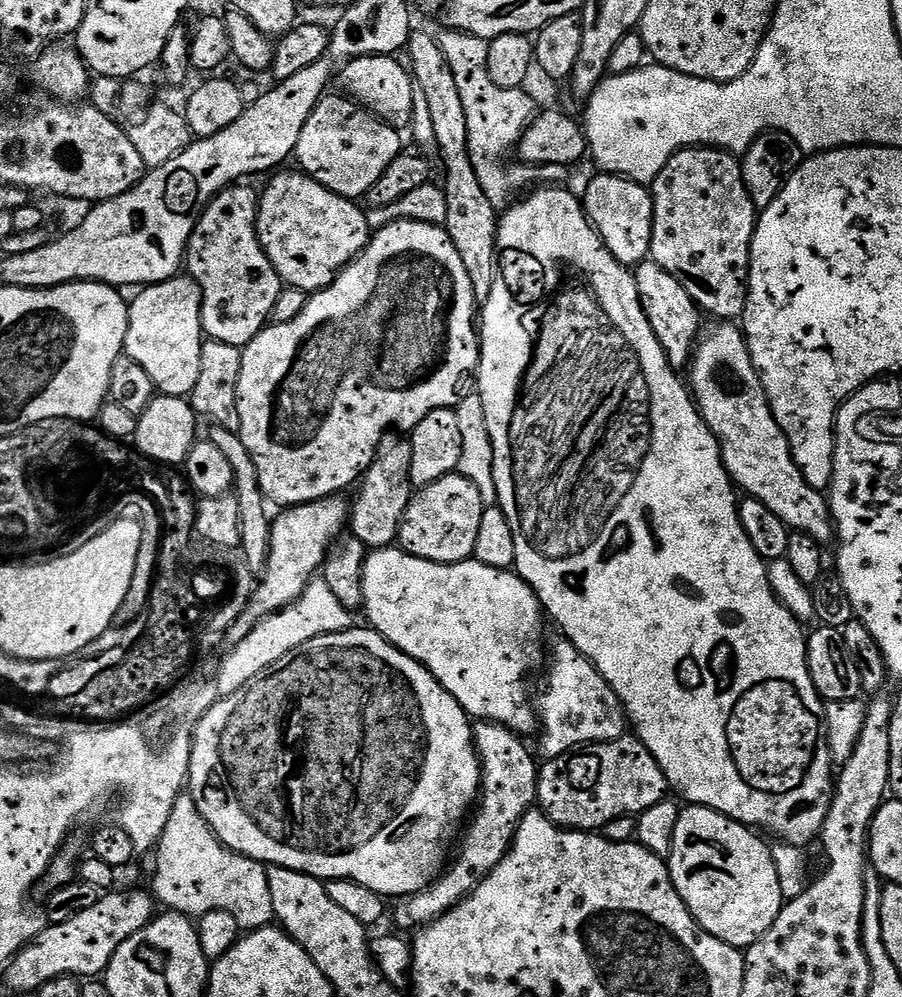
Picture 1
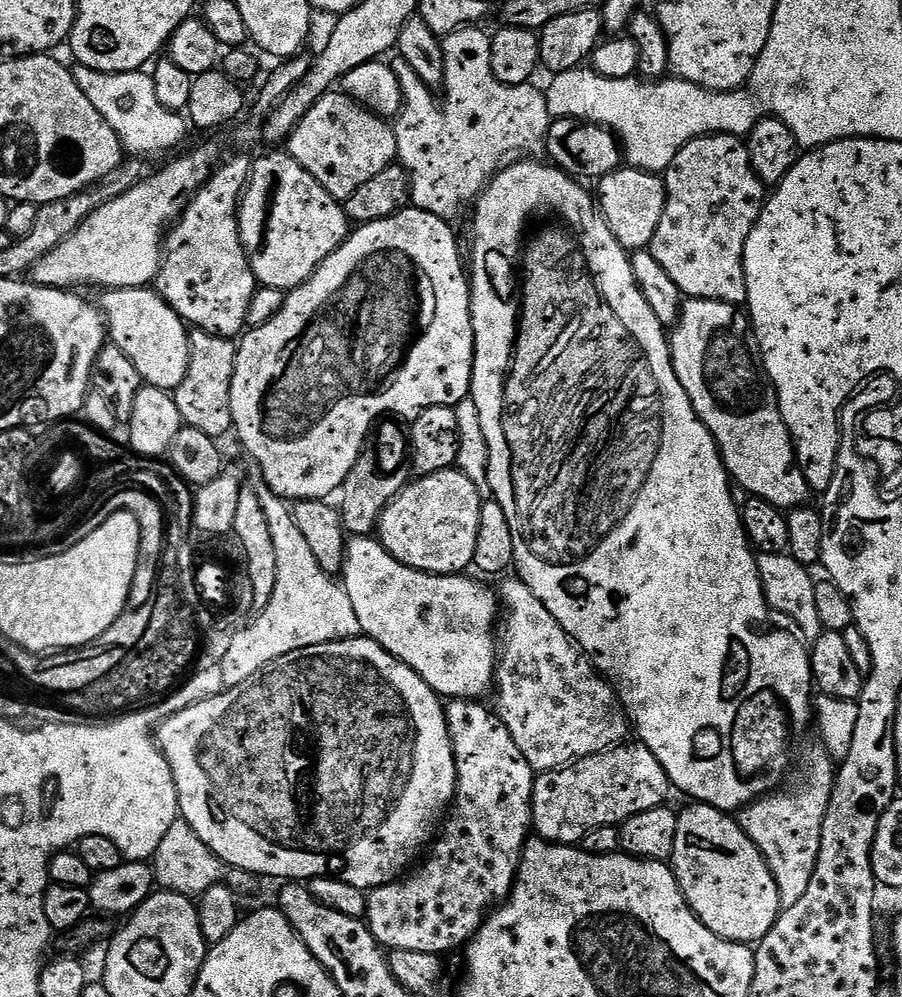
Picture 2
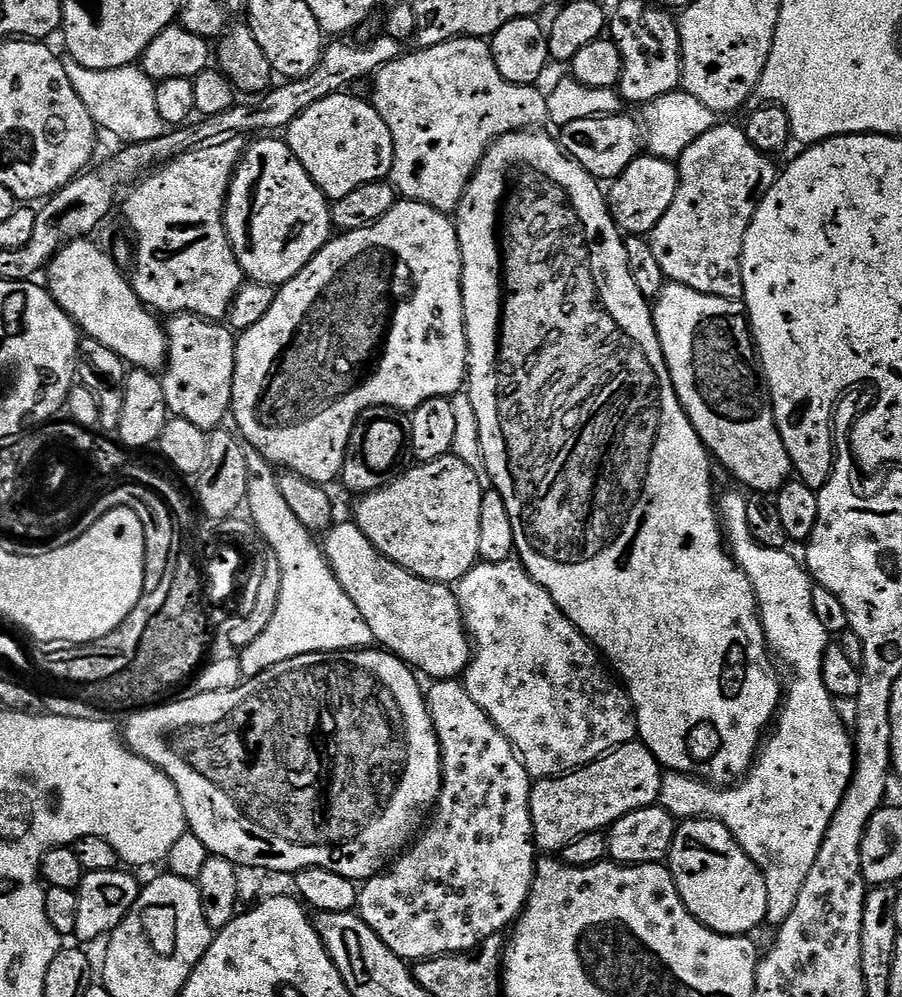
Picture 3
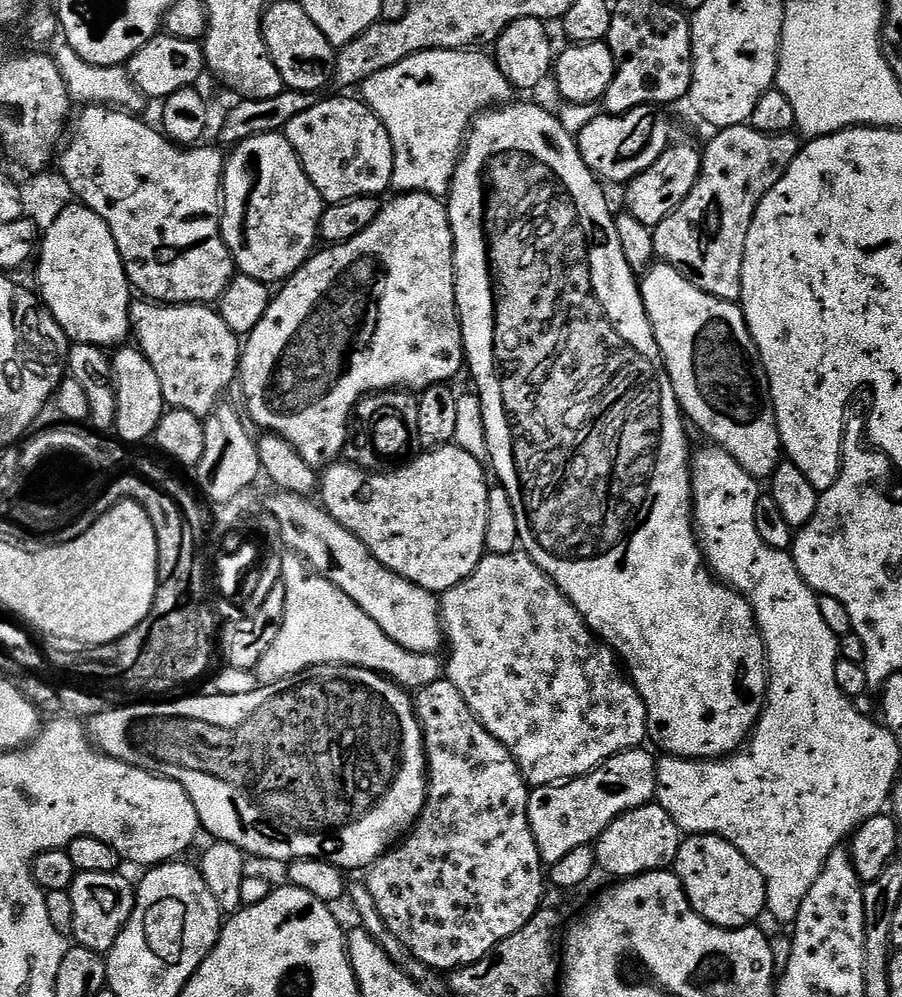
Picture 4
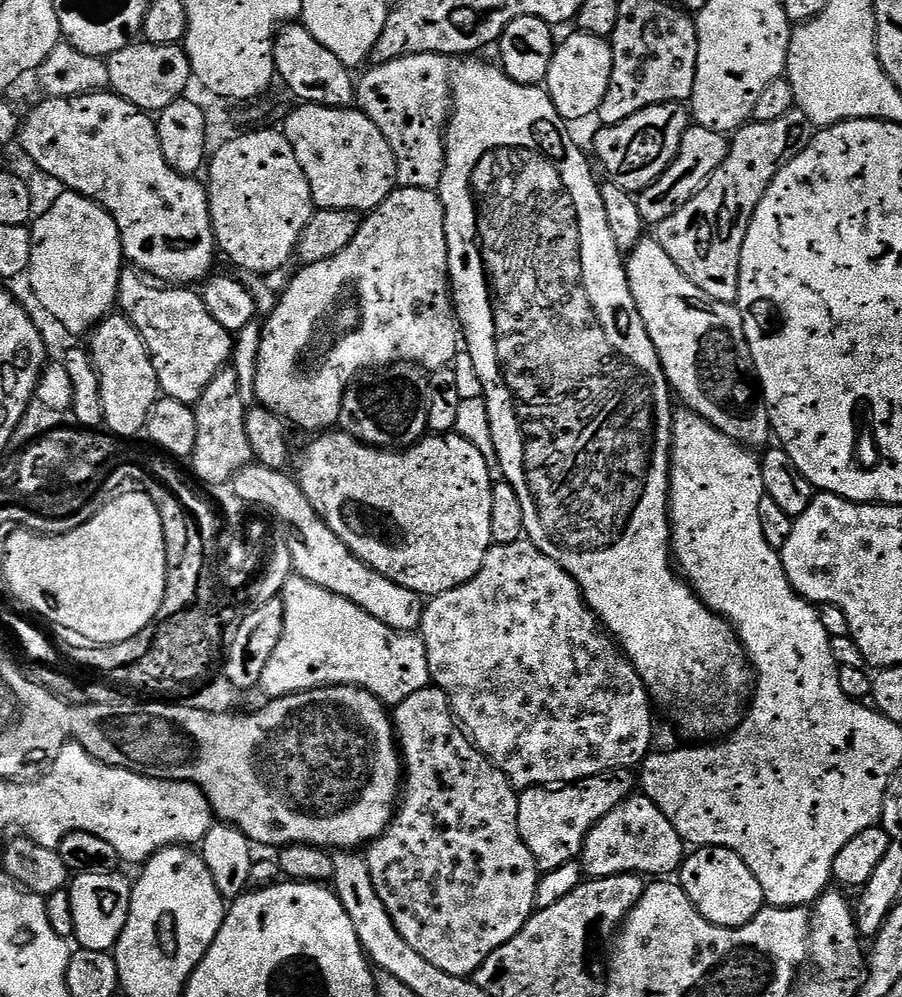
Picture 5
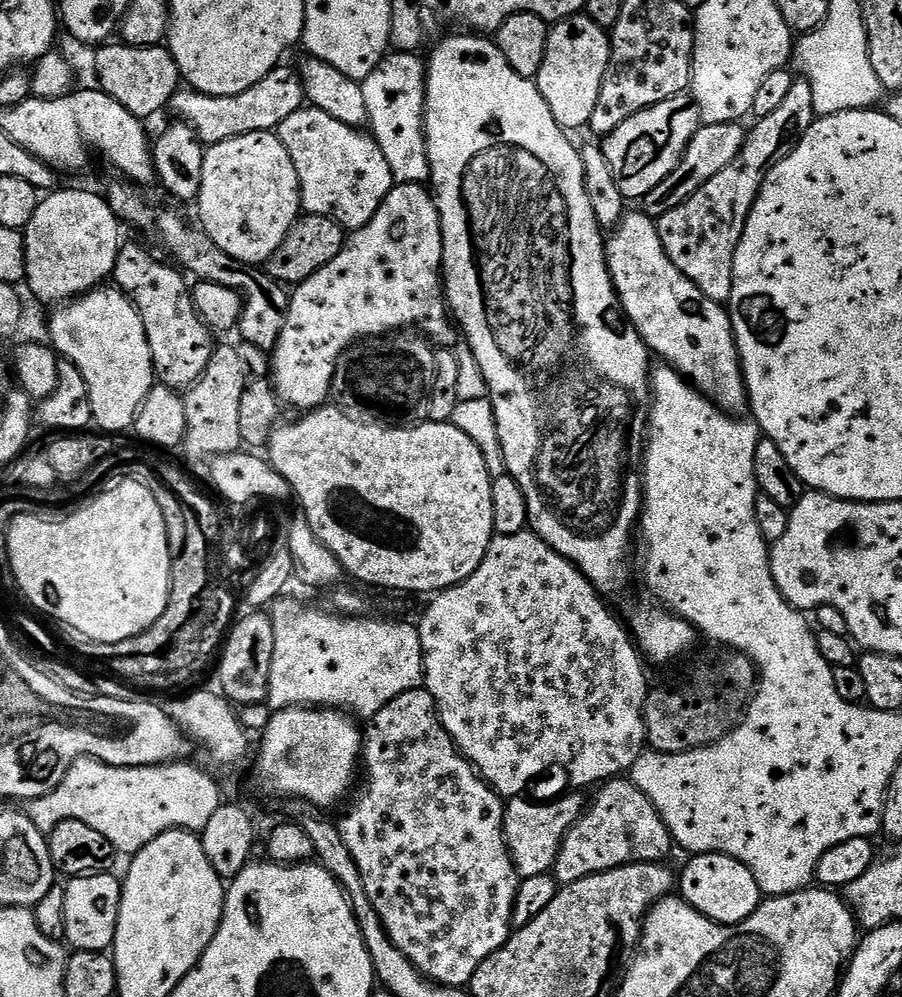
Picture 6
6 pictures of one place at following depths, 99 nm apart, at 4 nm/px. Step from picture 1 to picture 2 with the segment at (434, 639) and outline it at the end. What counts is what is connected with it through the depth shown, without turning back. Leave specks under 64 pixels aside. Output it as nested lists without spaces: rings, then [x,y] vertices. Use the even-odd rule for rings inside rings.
[[[372,536],[349,539],[344,553],[342,587],[350,598],[350,606],[354,606],[354,614],[358,614],[361,633],[410,666],[410,670],[417,672],[437,696],[476,700],[493,691],[498,663],[498,598],[493,589],[491,592],[486,585],[471,580],[468,574],[435,576],[414,570],[398,562],[379,539]]]

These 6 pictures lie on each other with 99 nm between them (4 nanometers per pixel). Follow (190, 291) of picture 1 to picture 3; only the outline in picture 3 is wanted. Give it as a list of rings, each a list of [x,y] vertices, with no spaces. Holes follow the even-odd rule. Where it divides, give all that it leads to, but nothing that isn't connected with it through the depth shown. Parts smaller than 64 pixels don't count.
[[[92,238],[70,240],[48,261],[46,287],[87,339],[102,342],[133,369],[159,373],[168,362],[165,325],[155,320],[157,317],[137,298],[131,279],[120,273],[121,265],[108,256]]]

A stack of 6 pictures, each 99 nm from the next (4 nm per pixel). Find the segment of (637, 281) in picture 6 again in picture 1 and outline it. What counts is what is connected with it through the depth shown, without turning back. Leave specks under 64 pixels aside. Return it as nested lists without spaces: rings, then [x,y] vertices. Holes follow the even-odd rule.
[[[720,322],[717,325],[717,328],[712,328],[709,332],[707,329],[701,335],[694,349],[694,355],[690,360],[690,391],[696,401],[696,407],[700,409],[701,418],[720,444],[720,457],[724,459],[724,469],[728,471],[733,485],[741,493],[770,506],[770,510],[774,510],[774,514],[778,514],[778,518],[786,522],[789,530],[810,534],[810,538],[814,538],[821,546],[831,545],[834,540],[834,525],[829,501],[825,493],[810,486],[802,470],[798,470],[786,434],[782,434],[774,418],[768,395],[750,358],[748,341],[744,339],[743,331],[732,322]]]

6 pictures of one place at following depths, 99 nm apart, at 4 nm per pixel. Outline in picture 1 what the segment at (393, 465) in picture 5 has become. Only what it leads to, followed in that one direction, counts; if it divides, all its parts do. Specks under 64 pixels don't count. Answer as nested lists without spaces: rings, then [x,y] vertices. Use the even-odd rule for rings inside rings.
[[[453,474],[438,478],[438,482],[419,489],[413,495],[402,518],[399,547],[412,556],[439,564],[457,564],[463,560],[471,560],[485,507],[482,494],[478,494],[478,486],[474,486],[474,482],[470,482],[465,476]]]

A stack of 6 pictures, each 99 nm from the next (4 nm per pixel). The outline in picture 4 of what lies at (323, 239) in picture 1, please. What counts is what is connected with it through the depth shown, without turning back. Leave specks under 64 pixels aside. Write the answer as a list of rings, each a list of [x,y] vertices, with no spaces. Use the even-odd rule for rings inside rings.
[[[280,132],[252,136],[227,153],[220,206],[220,236],[230,250],[235,267],[243,275],[258,278],[269,286],[275,285],[275,280],[287,281],[313,255],[318,244],[320,216],[325,207],[324,199],[318,190],[314,190],[306,170],[300,165],[298,154],[290,146],[287,136]]]

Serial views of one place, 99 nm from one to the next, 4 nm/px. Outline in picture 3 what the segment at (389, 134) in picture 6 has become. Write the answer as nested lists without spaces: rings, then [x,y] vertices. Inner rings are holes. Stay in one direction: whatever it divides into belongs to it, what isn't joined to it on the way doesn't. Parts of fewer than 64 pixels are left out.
[[[459,36],[456,40],[447,40],[446,42],[442,42],[438,46],[434,46],[433,48],[420,48],[419,50],[415,50],[416,52],[412,52],[409,54],[401,54],[397,60],[393,64],[388,64],[384,68],[381,68],[379,72],[375,73],[374,81],[376,80],[376,85],[372,88],[372,96],[370,95],[370,102],[377,108],[380,112],[380,117],[382,118],[382,122],[386,122],[386,126],[390,126],[390,134],[392,135],[392,141],[394,142],[394,158],[396,161],[392,164],[392,175],[390,177],[390,182],[395,186],[397,193],[405,200],[413,200],[414,202],[418,202],[419,204],[429,204],[431,208],[434,210],[438,210],[439,212],[445,214],[455,213],[456,208],[460,204],[460,199],[462,198],[462,194],[466,190],[466,186],[471,182],[472,176],[476,173],[476,168],[482,162],[482,158],[486,154],[486,150],[495,142],[498,138],[502,138],[507,132],[522,132],[525,130],[536,130],[541,126],[539,124],[547,125],[549,123],[548,118],[548,98],[547,95],[542,91],[539,92],[539,87],[530,85],[530,84],[515,84],[514,82],[506,82],[506,78],[502,78],[502,74],[498,74],[498,66],[494,66],[494,54],[492,53],[492,45],[489,43],[487,39],[481,38],[479,36]]]

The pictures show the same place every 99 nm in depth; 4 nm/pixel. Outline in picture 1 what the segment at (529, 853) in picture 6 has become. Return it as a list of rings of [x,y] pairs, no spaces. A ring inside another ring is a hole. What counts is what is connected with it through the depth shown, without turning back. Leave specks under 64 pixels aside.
[[[625,734],[601,744],[585,744],[582,748],[545,759],[538,768],[536,798],[539,807],[559,828],[575,828],[578,832],[596,832],[614,818],[636,816],[650,806],[665,799],[669,791],[668,780],[662,774],[658,762],[646,750],[646,746],[635,735]]]

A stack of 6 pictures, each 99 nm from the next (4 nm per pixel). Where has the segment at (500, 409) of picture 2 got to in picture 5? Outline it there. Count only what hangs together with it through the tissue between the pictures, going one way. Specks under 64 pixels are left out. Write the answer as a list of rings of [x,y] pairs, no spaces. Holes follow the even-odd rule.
[[[480,58],[461,59],[459,63],[457,63],[460,64],[457,68],[455,65],[454,75],[450,80],[451,108],[446,131],[444,133],[444,162],[440,174],[438,195],[440,198],[440,205],[444,208],[444,229],[446,230],[446,242],[448,243],[448,279],[450,281],[452,303],[456,310],[457,321],[462,329],[463,343],[464,340],[468,343],[468,345],[466,345],[466,351],[470,358],[473,359],[474,370],[477,371],[477,376],[481,380],[481,390],[483,392],[482,399],[484,405],[488,408],[488,418],[490,420],[490,434],[492,435],[492,452],[494,453],[494,460],[496,456],[497,462],[500,463],[500,472],[504,475],[501,477],[512,487],[514,494],[518,496],[518,502],[522,508],[524,536],[534,546],[538,546],[538,550],[542,550],[542,554],[546,554],[546,558],[552,558],[566,574],[570,574],[570,578],[574,578],[574,582],[580,587],[580,593],[584,596],[584,601],[588,603],[596,619],[604,625],[608,635],[619,644],[621,652],[628,657],[628,660],[634,666],[634,670],[642,678],[644,689],[647,690],[653,705],[660,707],[661,704],[661,706],[668,711],[669,718],[692,739],[689,741],[712,742],[717,738],[727,737],[729,734],[735,732],[738,725],[744,721],[746,693],[753,683],[754,672],[750,667],[748,654],[744,650],[744,645],[740,643],[740,637],[737,636],[735,628],[733,628],[724,617],[717,614],[717,612],[710,611],[707,606],[696,597],[692,587],[688,585],[688,581],[681,577],[679,571],[674,570],[674,557],[670,547],[670,517],[668,514],[668,473],[670,471],[672,421],[674,419],[674,407],[672,408],[673,397],[670,395],[668,379],[664,376],[664,367],[660,365],[660,359],[654,350],[654,342],[650,342],[650,334],[646,330],[646,326],[642,322],[642,318],[636,309],[634,298],[630,294],[626,260],[614,242],[614,234],[610,234],[610,222],[606,222],[606,206],[600,197],[601,185],[599,183],[596,184],[595,180],[592,178],[592,168],[588,165],[588,160],[584,157],[583,150],[568,137],[569,125],[558,114],[558,110],[553,106],[552,99],[548,97],[547,91],[540,86],[514,82],[504,71],[497,67],[495,63],[492,63],[493,65],[487,64],[484,60],[476,59]]]

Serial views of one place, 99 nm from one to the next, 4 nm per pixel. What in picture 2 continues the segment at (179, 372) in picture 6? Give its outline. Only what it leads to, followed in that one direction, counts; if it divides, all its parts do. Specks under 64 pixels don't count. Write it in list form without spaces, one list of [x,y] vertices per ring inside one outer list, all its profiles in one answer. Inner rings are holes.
[[[193,331],[188,338],[190,362],[186,378],[176,389],[174,395],[178,414],[187,427],[202,430],[202,434],[221,438],[233,431],[232,411],[230,410],[230,386],[234,382],[237,345],[229,337],[215,336],[209,332]]]

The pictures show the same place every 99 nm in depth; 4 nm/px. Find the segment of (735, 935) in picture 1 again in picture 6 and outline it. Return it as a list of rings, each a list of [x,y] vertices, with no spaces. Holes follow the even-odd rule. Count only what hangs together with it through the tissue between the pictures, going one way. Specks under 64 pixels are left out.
[[[702,852],[693,855],[689,860],[692,861],[685,866],[684,873],[679,873],[678,892],[691,908],[698,910],[715,924],[741,924],[746,918],[750,918],[750,914],[754,914],[754,910],[762,902],[762,893],[754,874],[750,874],[750,870],[742,866],[742,862],[717,852]]]

